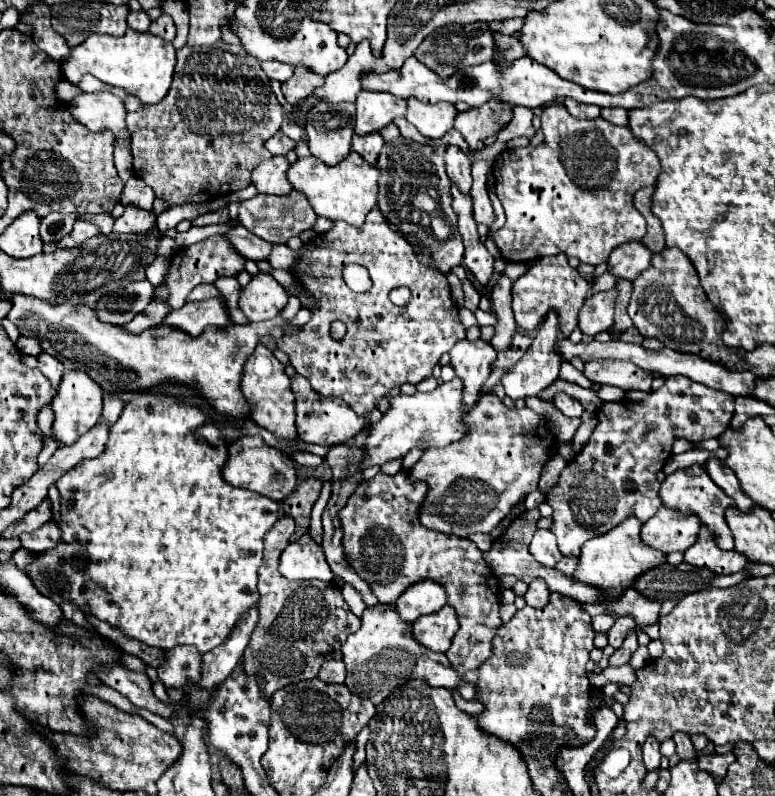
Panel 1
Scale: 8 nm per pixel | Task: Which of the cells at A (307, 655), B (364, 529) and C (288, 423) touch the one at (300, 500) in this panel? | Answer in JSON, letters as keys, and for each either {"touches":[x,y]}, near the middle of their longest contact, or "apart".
{"A":{"touches":[294,522]},"B":"apart","C":"apart"}

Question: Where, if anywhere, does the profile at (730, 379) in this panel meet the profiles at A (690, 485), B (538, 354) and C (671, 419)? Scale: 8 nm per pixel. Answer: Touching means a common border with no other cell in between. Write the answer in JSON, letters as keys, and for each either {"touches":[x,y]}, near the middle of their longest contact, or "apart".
{"A":"apart","B":{"touches":[558,349]},"C":{"touches":[702,383]}}

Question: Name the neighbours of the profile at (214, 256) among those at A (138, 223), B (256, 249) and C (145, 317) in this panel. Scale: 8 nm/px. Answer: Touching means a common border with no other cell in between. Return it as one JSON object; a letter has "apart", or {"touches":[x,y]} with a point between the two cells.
{"A":"apart","B":{"touches":[234,248]},"C":{"touches":[167,297]}}

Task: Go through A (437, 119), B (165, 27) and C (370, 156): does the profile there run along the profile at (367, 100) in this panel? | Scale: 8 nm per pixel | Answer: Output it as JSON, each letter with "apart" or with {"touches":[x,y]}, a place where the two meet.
{"A":{"touches":[406,107]},"B":"apart","C":{"touches":[366,134]}}

